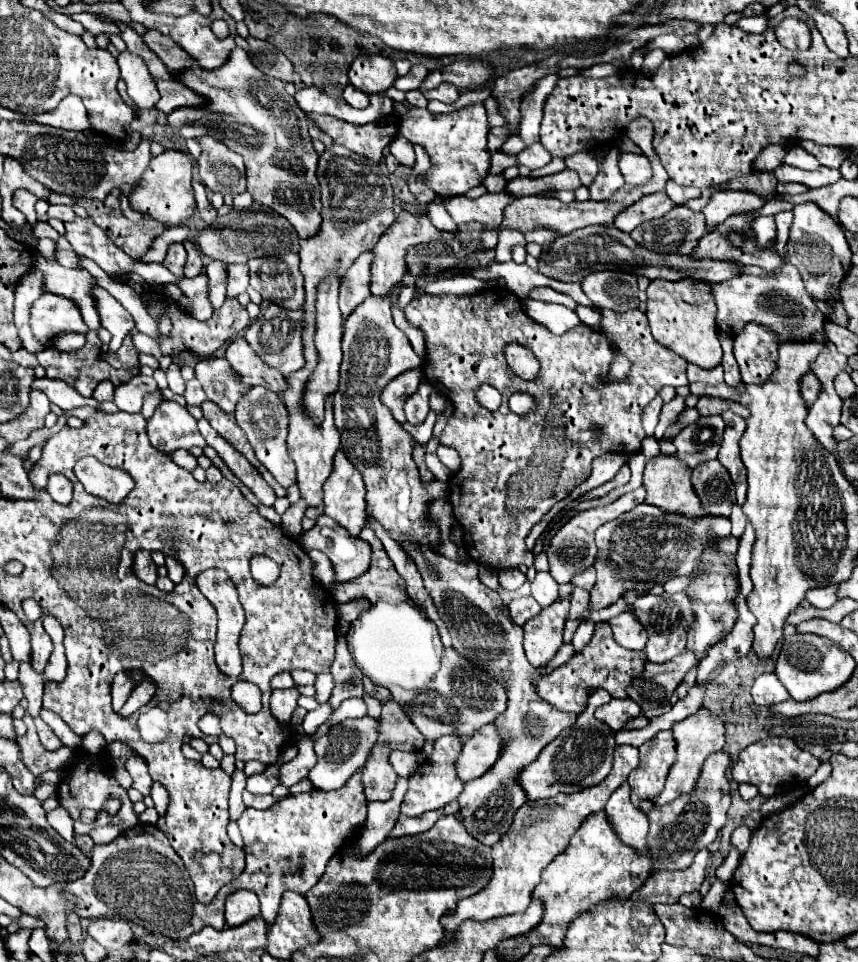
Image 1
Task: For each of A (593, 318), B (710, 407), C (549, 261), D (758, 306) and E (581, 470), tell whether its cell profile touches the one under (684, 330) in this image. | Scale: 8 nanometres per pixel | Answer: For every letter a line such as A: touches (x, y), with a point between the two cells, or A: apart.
A: apart
B: apart
C: touches (681, 279)
D: touches (715, 308)
E: touches (659, 343)

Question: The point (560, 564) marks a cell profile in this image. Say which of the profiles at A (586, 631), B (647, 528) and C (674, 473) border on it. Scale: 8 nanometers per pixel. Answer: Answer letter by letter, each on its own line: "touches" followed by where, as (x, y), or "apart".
A: apart
B: touches (608, 522)
C: touches (644, 493)

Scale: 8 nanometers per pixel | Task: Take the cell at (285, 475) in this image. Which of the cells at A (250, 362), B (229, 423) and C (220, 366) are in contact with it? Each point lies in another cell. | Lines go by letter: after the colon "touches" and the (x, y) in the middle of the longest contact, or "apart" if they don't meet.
A: touches (266, 388)
B: touches (245, 435)
C: touches (240, 398)

